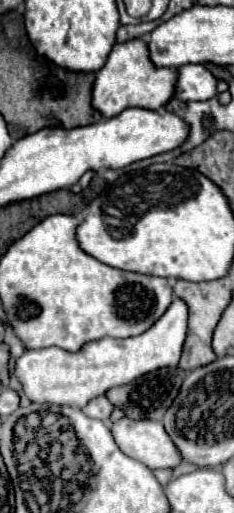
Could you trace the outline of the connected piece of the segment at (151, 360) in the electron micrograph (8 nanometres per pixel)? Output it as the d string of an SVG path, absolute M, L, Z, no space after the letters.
M175 297L167 311L141 335L115 339L105 337L101 341L87 343L79 353L63 351L61 347L29 349L17 361L17 377L23 383L25 395L35 403L85 407L93 397L105 395L107 389L125 385L149 371L161 367L177 367L181 347L187 333L187 303Z

